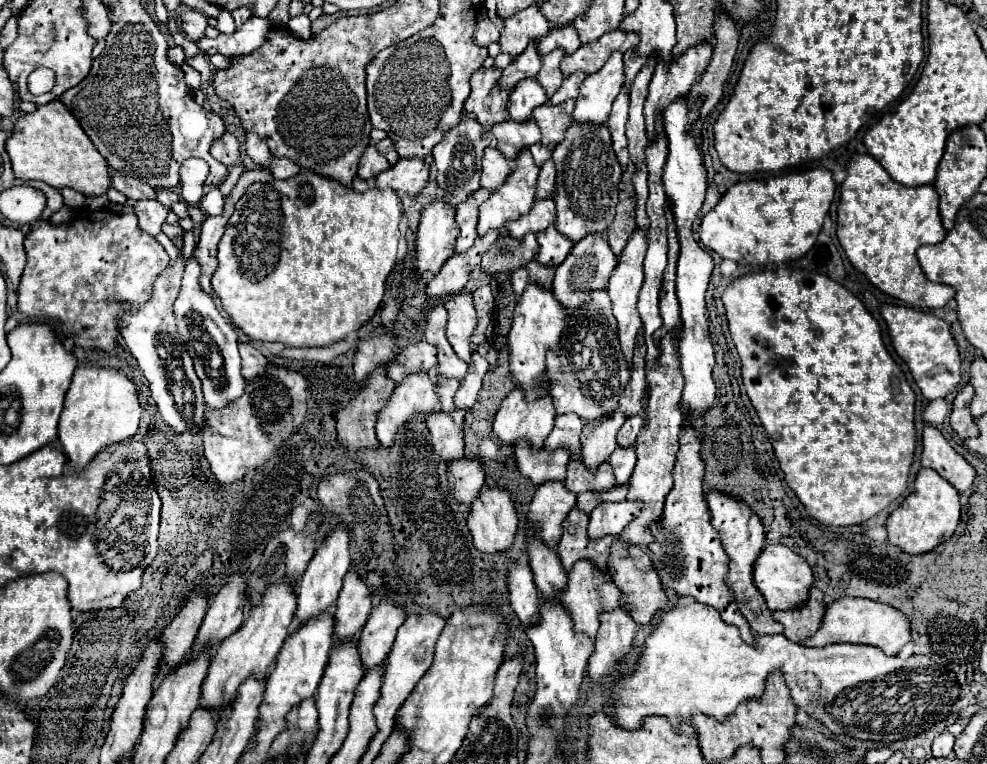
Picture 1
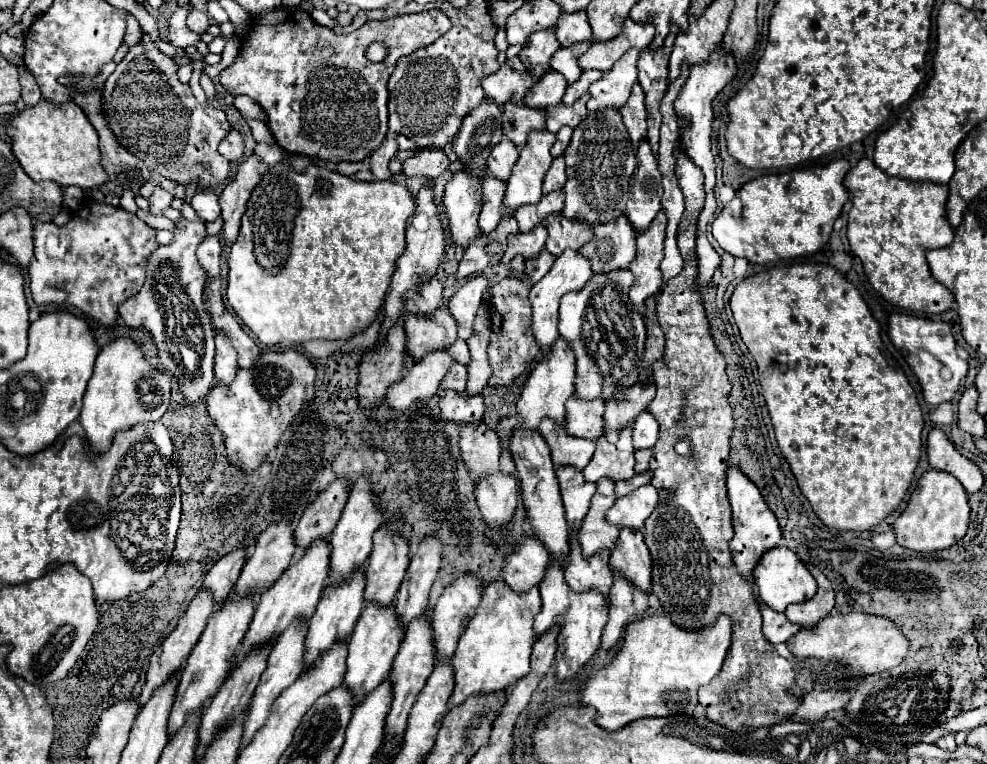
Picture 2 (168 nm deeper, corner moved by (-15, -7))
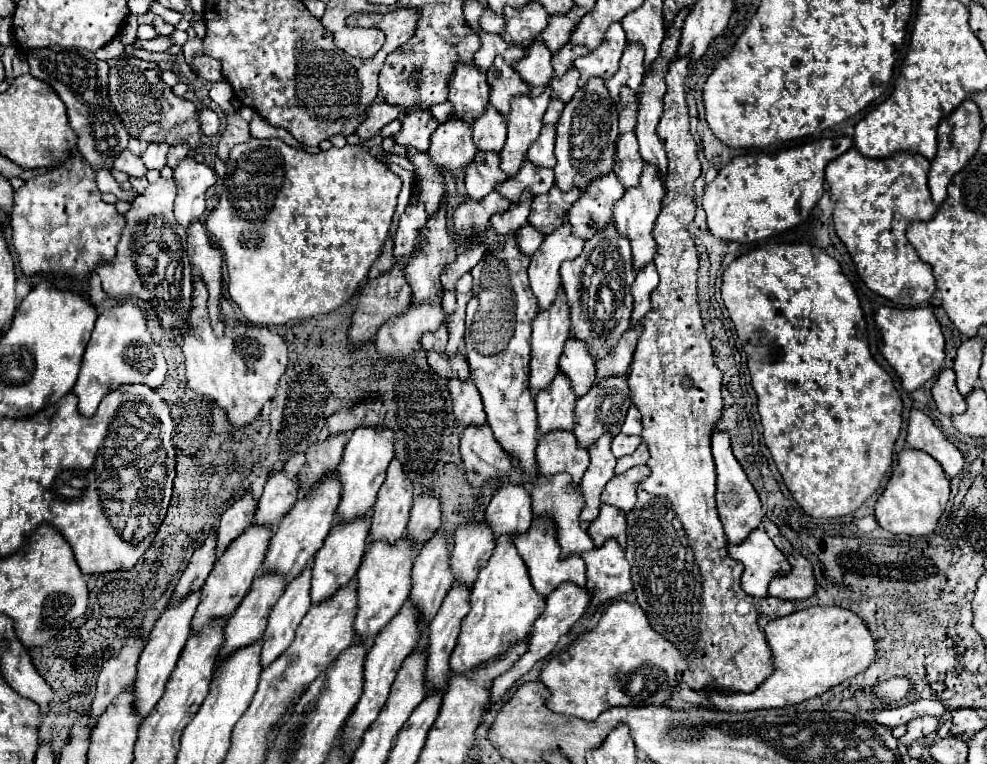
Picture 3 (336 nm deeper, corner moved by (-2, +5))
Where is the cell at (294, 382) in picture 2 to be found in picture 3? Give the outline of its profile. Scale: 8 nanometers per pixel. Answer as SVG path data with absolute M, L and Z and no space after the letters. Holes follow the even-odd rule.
M194 277L194 295L192 295L194 307L190 309L190 333L182 335L182 343L180 343L184 359L186 359L184 363L186 363L188 387L200 395L212 399L222 409L226 409L228 419L234 427L244 427L244 425L252 423L256 419L256 415L262 411L264 403L272 399L272 395L278 387L278 379L282 377L282 373L286 371L286 365L288 365L288 349L286 349L284 339L280 335L272 333L270 329L252 327L252 325L238 321L232 311L232 305L224 297L220 297L220 311L222 311L222 317L226 319L226 333L222 337L214 335L214 331L210 327L208 311L206 311L206 301L208 301L206 283L202 283L202 279Z

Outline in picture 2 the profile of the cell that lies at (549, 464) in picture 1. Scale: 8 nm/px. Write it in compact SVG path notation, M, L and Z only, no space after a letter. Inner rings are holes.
M543 419L543 423L539 425L537 431L549 445L555 467L571 465L577 471L583 471L583 467L591 461L595 443L587 441L587 439L573 439L571 435L565 433L565 425L557 427L551 419Z

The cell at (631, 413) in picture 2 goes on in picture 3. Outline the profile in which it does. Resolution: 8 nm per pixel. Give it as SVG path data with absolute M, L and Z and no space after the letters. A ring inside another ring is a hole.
M638 323L638 327L630 327L626 331L626 335L622 335L618 345L604 359L600 359L596 363L598 379L606 379L606 377L614 377L614 375L626 375L630 371L630 363L632 363L632 355L634 355L640 331L642 331L642 323Z

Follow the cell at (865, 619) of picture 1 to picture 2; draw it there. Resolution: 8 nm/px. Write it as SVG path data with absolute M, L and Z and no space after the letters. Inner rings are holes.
M839 613L839 615L829 615L823 621L819 621L819 625L809 631L809 629L801 629L795 637L791 637L787 641L789 651L799 659L799 663L795 665L797 671L797 687L793 689L795 695L805 695L811 689L811 681L815 681L815 675L811 675L813 671L807 667L805 659L813 657L813 659L821 659L821 661L839 661L847 667L847 673L851 677L859 677L859 675L879 675L883 671L891 671L893 667L897 667L907 651L909 651L909 639L905 639L901 627L885 617L879 615L869 615L869 613Z

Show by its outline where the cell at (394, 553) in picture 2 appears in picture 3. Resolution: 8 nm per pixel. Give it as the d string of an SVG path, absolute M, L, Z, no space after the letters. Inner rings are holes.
M394 457L374 505L372 527L368 537L370 543L378 539L394 543L404 535L406 523L410 519L412 497L414 485L410 483L410 479L406 479L406 473L402 471L402 463L398 463L398 457Z

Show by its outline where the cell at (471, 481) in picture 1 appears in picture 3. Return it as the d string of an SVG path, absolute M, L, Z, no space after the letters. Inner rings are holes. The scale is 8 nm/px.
M450 379L448 391L454 405L454 415L462 425L482 425L486 423L486 413L482 407L482 397L472 381Z

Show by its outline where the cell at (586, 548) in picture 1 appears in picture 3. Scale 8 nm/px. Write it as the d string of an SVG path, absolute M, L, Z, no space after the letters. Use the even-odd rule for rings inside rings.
M602 435L590 449L590 465L580 481L582 485L582 493L586 499L586 507L582 509L580 519L582 521L592 521L598 515L600 509L600 495L606 487L606 483L616 475L614 467L616 467L616 457L610 451L610 443L612 443L612 435Z

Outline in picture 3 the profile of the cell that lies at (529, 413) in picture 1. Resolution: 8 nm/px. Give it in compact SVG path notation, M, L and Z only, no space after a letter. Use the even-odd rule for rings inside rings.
M562 287L558 289L558 299L554 299L554 303L546 311L538 311L530 325L532 325L530 389L532 389L532 393L536 393L540 389L546 389L546 385L558 373L558 359L560 359L562 349L564 349L564 343L566 343L566 339L570 335L570 307L566 303L566 295L564 295Z

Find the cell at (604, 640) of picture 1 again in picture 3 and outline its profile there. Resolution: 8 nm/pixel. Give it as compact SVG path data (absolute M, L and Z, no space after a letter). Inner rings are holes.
M608 539L602 547L594 547L594 551L586 551L580 557L586 561L588 569L586 589L594 597L588 607L590 615L600 611L600 607L612 597L632 591L630 565L616 539Z

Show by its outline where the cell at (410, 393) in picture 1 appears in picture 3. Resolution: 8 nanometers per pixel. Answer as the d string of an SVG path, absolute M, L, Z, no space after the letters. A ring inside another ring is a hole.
M410 303L406 313L394 315L392 319L384 321L376 333L376 347L380 355L410 355L420 347L420 337L426 331L434 331L444 323L444 307L434 307L432 303Z

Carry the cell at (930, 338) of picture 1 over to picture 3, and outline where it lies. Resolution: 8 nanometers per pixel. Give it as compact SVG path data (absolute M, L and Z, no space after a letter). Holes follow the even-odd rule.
M880 307L874 315L874 321L882 333L882 357L896 371L902 387L906 391L922 387L940 369L944 361L944 335L934 313L928 307Z

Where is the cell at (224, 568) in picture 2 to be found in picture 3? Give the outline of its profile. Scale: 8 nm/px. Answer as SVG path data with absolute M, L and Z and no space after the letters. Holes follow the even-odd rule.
M250 491L242 495L232 507L228 507L218 523L218 553L226 551L226 547L254 521L256 501Z

